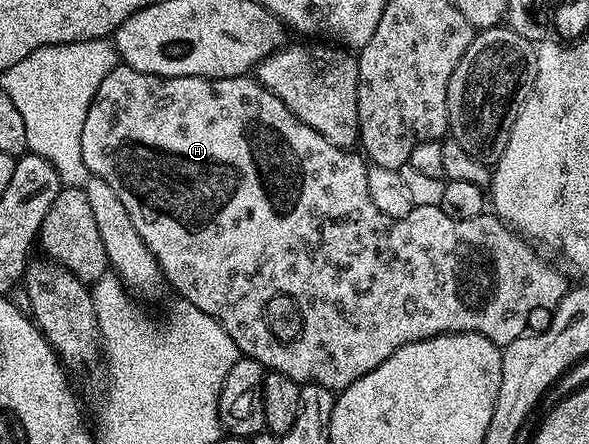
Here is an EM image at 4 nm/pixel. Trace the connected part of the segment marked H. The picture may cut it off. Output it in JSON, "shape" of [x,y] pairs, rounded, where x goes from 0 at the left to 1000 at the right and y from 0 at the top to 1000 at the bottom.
{"shape":[[[200,146],[194,160],[182,164],[182,173],[175,173],[175,191],[168,191],[168,200],[154,227],[154,245],[148,245],[148,273],[141,273],[141,318],[138,320],[134,356],[144,365],[144,376],[151,383],[149,392],[153,396],[182,408],[182,417],[188,417],[188,426],[195,426],[195,444],[202,444],[202,453],[209,453],[209,464],[216,468],[216,480],[222,480],[222,500],[229,507],[236,534],[243,534],[250,561],[260,572],[267,595],[273,599],[273,617],[278,635],[285,644],[289,637],[309,664],[306,671],[312,680],[345,696],[345,705],[351,705],[365,723],[372,723],[372,732],[379,732],[379,741],[389,752],[392,768],[399,768],[404,793],[411,802],[440,813],[443,824],[457,836],[480,840],[513,867],[520,863],[540,863],[542,867],[548,867],[557,881],[577,885],[603,858],[610,858],[610,849],[630,840],[630,831],[650,822],[650,813],[657,813],[657,804],[664,804],[664,795],[671,795],[684,777],[703,773],[713,764],[730,764],[740,755],[803,745],[810,755],[827,759],[835,773],[846,777],[866,773],[868,768],[874,768],[883,755],[893,752],[896,736],[891,734],[896,732],[905,700],[915,698],[917,691],[937,696],[959,667],[963,635],[959,637],[958,624],[929,586],[917,583],[903,565],[907,559],[886,532],[879,529],[869,511],[852,502],[835,480],[825,480],[813,489],[800,489],[798,493],[774,493],[772,489],[759,489],[759,480],[752,480],[749,464],[701,466],[698,480],[691,480],[691,489],[669,495],[650,480],[643,480],[643,471],[637,471],[637,462],[630,453],[630,435],[623,426],[623,417],[616,410],[616,396],[623,374],[621,360],[611,347],[606,347],[608,351],[599,347],[606,345],[582,331],[562,327],[562,318],[555,318],[555,309],[548,309],[545,300],[535,291],[528,291],[528,282],[514,282],[514,273],[508,273],[508,264],[501,264],[494,255],[494,245],[487,245],[487,236],[480,236],[480,227],[474,227],[474,218],[467,218],[467,209],[460,209],[452,196],[445,196],[435,176],[348,178],[345,173],[331,173],[329,169],[324,173],[277,173],[275,169],[243,164],[236,155],[222,155],[211,146]]]}

